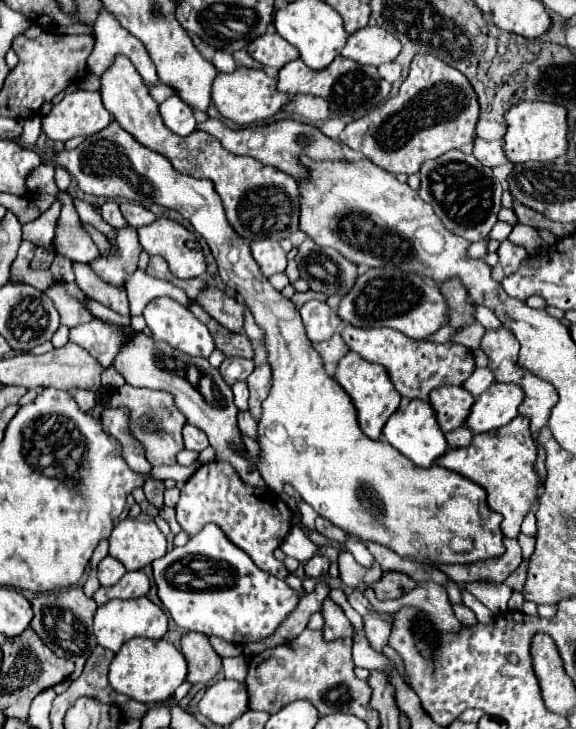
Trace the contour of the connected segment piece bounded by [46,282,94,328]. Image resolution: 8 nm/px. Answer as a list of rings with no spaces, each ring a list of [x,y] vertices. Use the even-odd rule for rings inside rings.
[[[54,282],[48,290],[46,290],[46,296],[54,302],[58,314],[60,314],[60,324],[72,328],[72,326],[78,326],[78,324],[84,324],[84,322],[90,322],[94,316],[84,308],[82,300],[86,298],[82,294],[82,290],[72,282],[72,284],[66,284],[66,282]]]

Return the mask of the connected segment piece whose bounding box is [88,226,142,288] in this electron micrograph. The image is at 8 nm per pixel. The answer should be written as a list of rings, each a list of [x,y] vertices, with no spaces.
[[[132,226],[114,230],[114,240],[108,240],[108,244],[108,254],[100,254],[88,266],[112,286],[126,288],[126,280],[136,272],[138,256],[142,252],[138,232]]]

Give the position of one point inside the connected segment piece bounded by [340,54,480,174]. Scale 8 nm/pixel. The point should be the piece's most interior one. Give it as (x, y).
(436, 110)

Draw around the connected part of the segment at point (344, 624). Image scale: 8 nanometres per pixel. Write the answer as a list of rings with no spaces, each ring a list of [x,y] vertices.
[[[327,597],[322,604],[322,614],[324,614],[324,638],[326,640],[340,640],[340,638],[354,638],[354,626],[342,612],[342,608],[336,604],[330,597]]]

